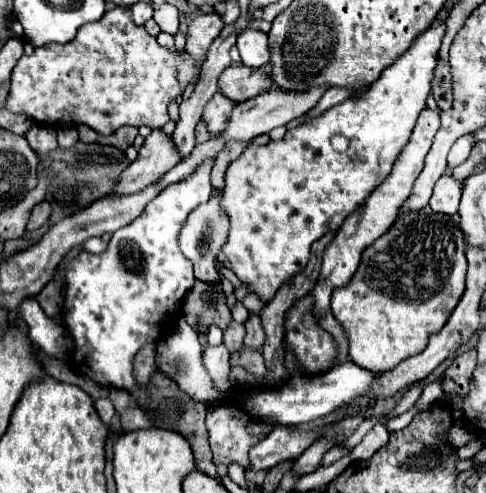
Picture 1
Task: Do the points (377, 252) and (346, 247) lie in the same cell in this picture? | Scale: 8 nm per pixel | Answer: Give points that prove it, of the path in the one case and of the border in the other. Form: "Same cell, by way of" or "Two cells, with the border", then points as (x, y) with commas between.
Two cells, with the border (331, 300), (332, 291), (336, 287), (347, 285), (356, 274), (364, 249), (372, 245), (378, 237), (381, 237), (388, 231), (401, 212)

